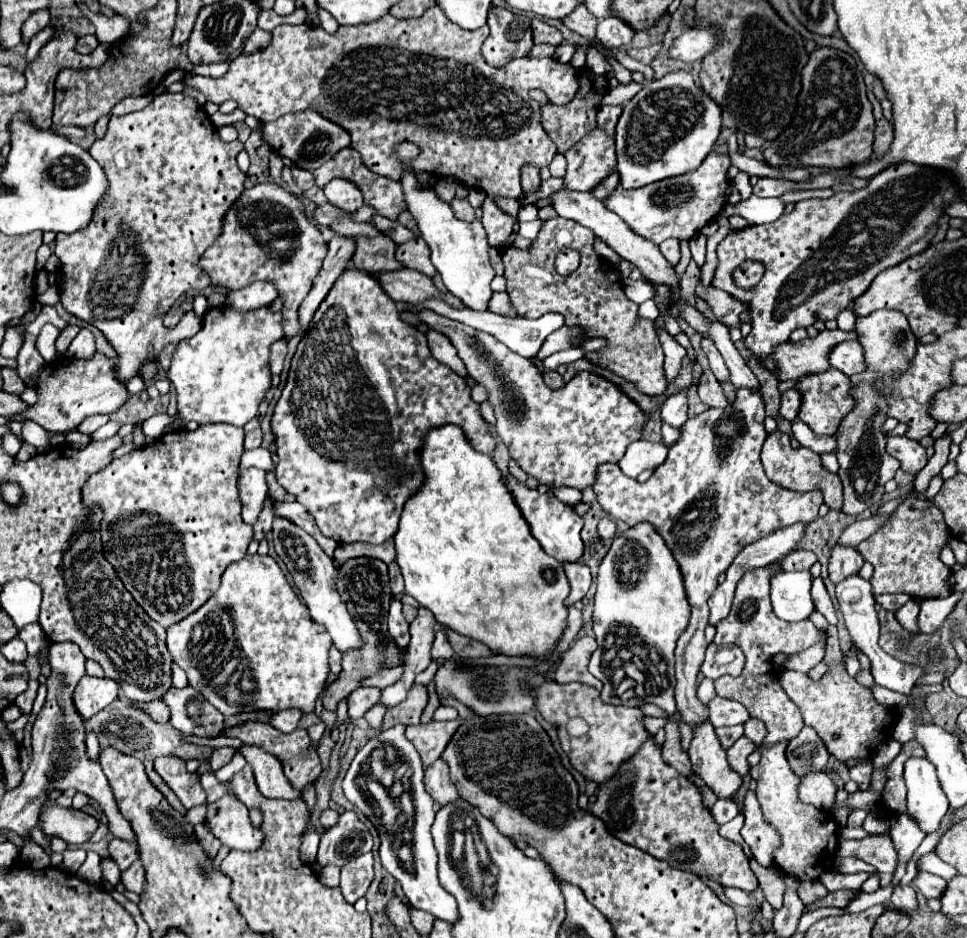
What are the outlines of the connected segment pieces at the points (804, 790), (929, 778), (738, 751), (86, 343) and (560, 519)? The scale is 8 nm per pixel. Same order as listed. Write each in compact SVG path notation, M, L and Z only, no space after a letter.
M811 771L811 773L805 773L805 775L799 777L797 791L799 791L799 797L805 803L811 803L811 805L815 805L819 809L829 811L831 805L833 805L837 789L835 789L833 781L829 779L829 775Z
M909 757L905 761L903 777L907 785L907 813L925 833L935 831L947 813L949 803L945 801L933 765L925 757Z
M735 741L731 749L727 749L727 761L729 765L741 775L745 777L747 771L749 771L749 765L747 765L747 755L753 753L755 745L749 743L749 741Z
M81 329L79 335L73 339L73 343L67 349L69 357L77 357L77 359L85 359L91 357L95 353L95 337L89 329Z
M513 477L507 479L509 491L513 493L523 517L529 521L533 537L541 543L541 547L555 557L559 563L577 563L583 557L583 541L581 541L581 527L583 519L573 511L571 505L561 503L557 497L549 497L547 493L531 491L525 483L517 483Z

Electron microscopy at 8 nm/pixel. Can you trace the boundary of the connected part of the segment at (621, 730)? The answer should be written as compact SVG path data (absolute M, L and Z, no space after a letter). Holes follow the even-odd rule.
M541 681L539 685L535 685L531 689L531 693L535 695L535 703L537 703L537 711L541 713L541 717L545 721L549 721L551 725L557 727L559 731L559 741L563 751L569 755L571 765L587 779L595 781L595 783L603 783L609 777L615 775L619 763L625 757L631 757L641 741L647 737L647 731L641 723L643 713L637 707L615 707L615 705L607 705L599 699L599 691L583 685L583 683L547 683ZM571 717L583 717L589 725L587 735L583 737L571 737L565 731L565 725Z

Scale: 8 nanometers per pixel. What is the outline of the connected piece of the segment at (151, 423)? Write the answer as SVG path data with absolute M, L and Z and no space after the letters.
M157 414L145 420L142 430L145 436L159 439L163 434L164 428L176 419L177 415L169 416L168 414Z

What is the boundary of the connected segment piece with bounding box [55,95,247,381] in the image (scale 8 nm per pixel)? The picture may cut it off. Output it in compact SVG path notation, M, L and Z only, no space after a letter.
M157 95L153 103L141 111L113 117L107 135L97 139L91 147L93 159L105 169L111 183L109 197L97 209L91 225L71 235L57 235L55 255L61 259L63 307L79 319L95 325L119 353L117 373L123 381L137 373L141 361L159 357L169 343L179 343L193 337L201 327L195 313L185 313L175 329L163 325L165 313L189 289L207 289L209 277L199 269L199 257L221 235L225 213L241 197L247 175L237 167L237 153L243 149L241 141L225 143L219 139L205 109L187 95Z

